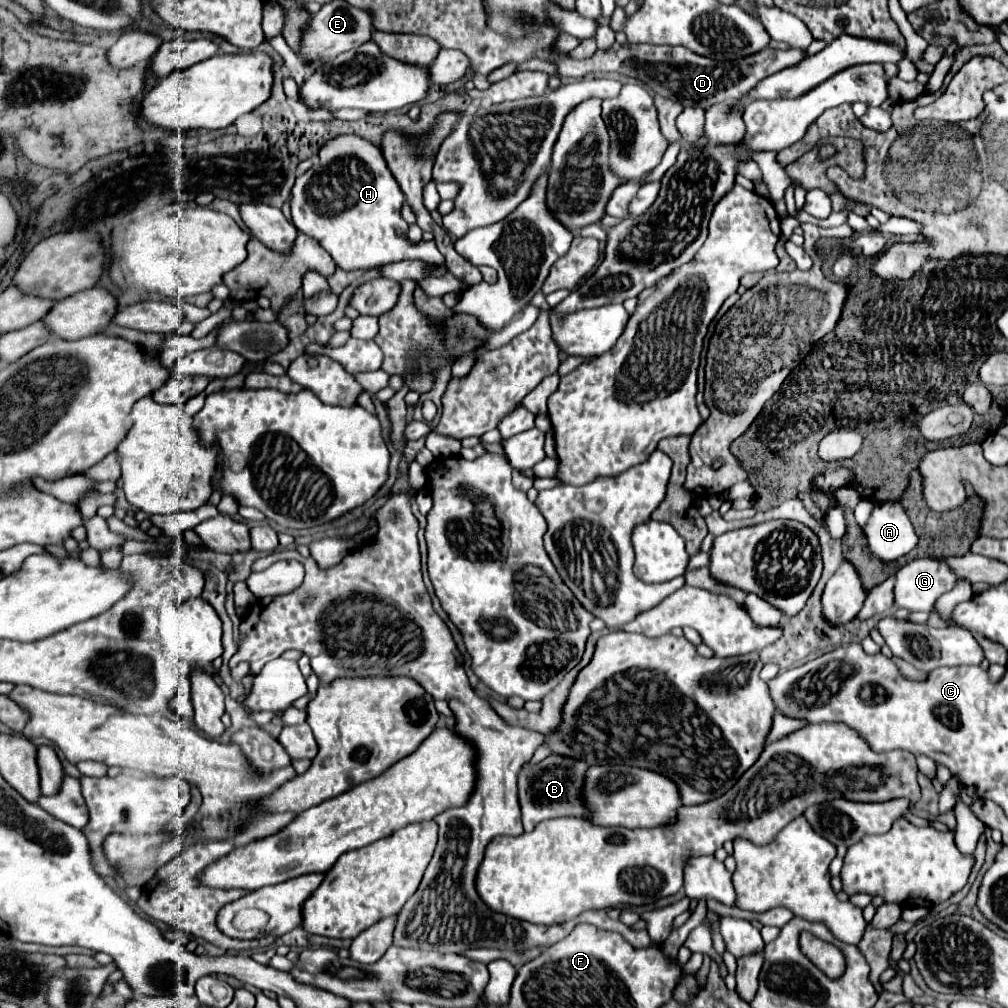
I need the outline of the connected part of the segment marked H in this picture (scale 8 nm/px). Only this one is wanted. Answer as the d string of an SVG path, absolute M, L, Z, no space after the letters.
M340 134L336 138L326 140L318 150L318 162L296 178L290 204L294 226L300 232L316 238L320 246L324 246L324 250L330 252L336 266L344 270L370 270L380 264L400 260L422 260L430 266L444 266L444 256L436 248L434 240L420 240L416 244L408 240L408 222L400 216L404 194L396 184L396 178L392 178L382 150L360 136Z

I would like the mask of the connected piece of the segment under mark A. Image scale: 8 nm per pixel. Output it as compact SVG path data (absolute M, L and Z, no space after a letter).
M900 502L876 504L864 528L864 534L868 538L868 548L882 562L898 560L916 548L919 541Z

